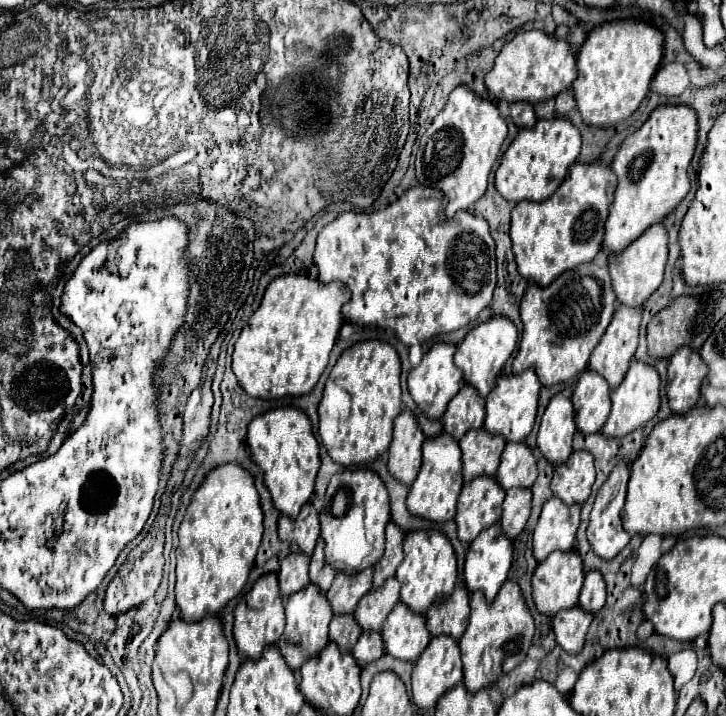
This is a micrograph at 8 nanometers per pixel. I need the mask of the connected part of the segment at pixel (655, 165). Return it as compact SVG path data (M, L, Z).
M659 105L651 117L621 143L611 163L611 169L617 175L617 189L605 225L605 253L625 249L647 227L665 219L689 193L687 169L697 149L697 131L699 119L691 107Z

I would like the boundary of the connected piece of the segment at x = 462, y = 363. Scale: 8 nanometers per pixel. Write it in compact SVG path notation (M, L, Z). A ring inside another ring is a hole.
M489 317L487 321L473 327L461 345L457 345L455 353L455 365L463 369L463 377L469 385L473 385L481 397L487 397L487 393L495 387L495 379L505 365L505 361L511 357L513 349L517 345L517 327L513 321L507 321L507 317Z

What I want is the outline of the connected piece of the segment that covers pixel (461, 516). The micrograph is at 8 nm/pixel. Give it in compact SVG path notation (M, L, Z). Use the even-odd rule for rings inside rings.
M475 477L463 485L457 503L457 535L463 543L471 543L483 529L501 517L505 489L493 477Z

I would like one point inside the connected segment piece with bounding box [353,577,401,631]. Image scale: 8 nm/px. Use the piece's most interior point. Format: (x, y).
(374, 606)

